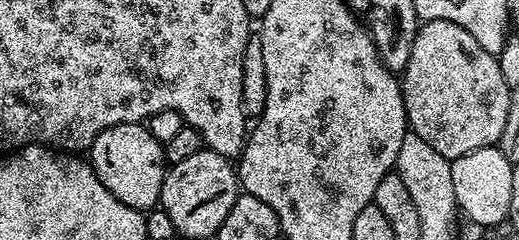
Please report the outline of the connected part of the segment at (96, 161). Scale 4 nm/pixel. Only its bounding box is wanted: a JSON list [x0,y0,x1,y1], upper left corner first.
[87,124,167,211]

